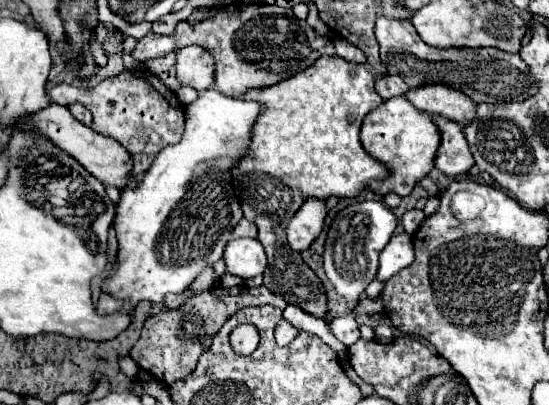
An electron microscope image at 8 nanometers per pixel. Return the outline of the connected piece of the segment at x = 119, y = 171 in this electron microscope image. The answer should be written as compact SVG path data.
M50 104L46 110L40 110L38 114L34 114L24 128L34 128L40 134L46 134L58 148L62 148L64 152L68 152L70 156L74 156L94 178L98 178L104 186L116 186L118 190L122 188L134 188L136 178L132 176L132 158L128 154L128 150L118 144L116 140L102 136L98 132L94 132L92 128L80 124L64 106L58 104Z

